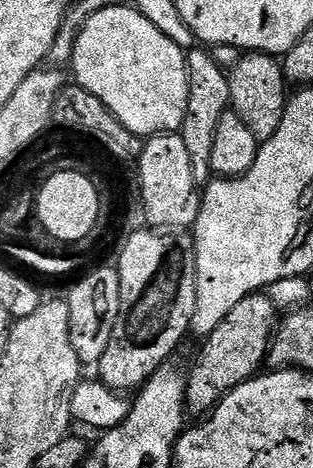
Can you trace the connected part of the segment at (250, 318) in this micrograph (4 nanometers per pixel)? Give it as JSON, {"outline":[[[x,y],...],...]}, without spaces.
{"outline":[[[258,291],[242,298],[242,302],[238,302],[238,306],[234,306],[234,310],[230,310],[230,314],[226,314],[226,318],[222,318],[222,322],[218,322],[218,326],[214,326],[211,333],[203,337],[201,344],[204,345],[196,356],[196,365],[193,366],[192,373],[189,371],[186,376],[184,403],[187,411],[204,412],[200,414],[211,413],[226,393],[233,392],[239,384],[245,384],[247,380],[257,375],[265,367],[268,350],[272,347],[272,338],[277,327],[278,309],[267,294]]]}

